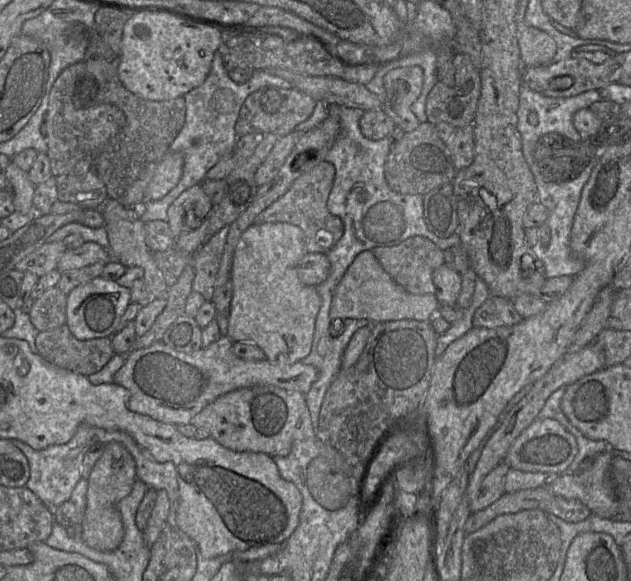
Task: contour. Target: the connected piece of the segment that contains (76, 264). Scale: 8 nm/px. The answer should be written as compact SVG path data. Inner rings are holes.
M85 242L81 247L68 248L58 263L57 269L63 273L78 270L97 262L109 262L112 255L109 250L95 242Z

